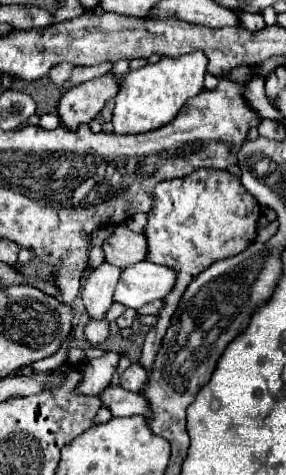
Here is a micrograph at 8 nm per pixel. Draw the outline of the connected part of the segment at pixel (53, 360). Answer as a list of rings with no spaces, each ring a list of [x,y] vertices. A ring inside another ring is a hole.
[[[68,334],[68,342],[63,342],[59,350],[53,355],[37,362],[34,368],[39,372],[44,372],[57,368],[67,362],[67,347],[72,344],[72,334]],[[38,366],[40,367],[38,369]]]

